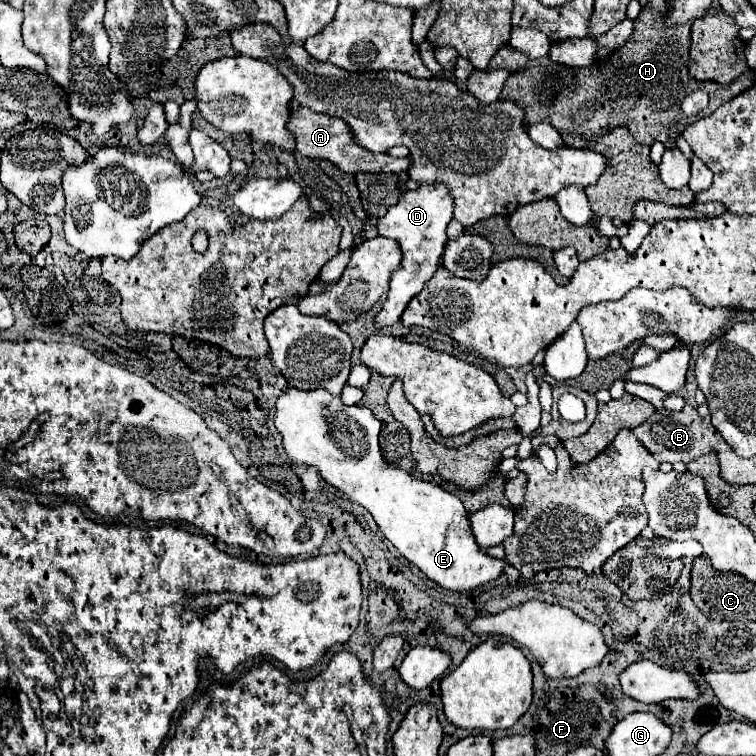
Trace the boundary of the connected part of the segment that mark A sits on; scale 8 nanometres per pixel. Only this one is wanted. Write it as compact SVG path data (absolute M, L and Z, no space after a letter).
M302 106L300 110L296 110L296 114L290 116L288 130L292 130L296 134L296 152L300 152L306 158L330 160L340 170L350 172L350 174L358 174L358 172L406 172L412 166L410 156L394 158L390 154L376 154L376 152L362 148L356 142L352 128L344 120L340 120L336 116L332 118L328 114L318 114L306 106Z

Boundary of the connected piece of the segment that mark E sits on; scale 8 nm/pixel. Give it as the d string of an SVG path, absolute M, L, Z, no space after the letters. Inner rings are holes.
M290 386L276 398L274 426L282 434L282 446L292 462L318 468L320 476L328 484L332 484L336 490L346 494L352 502L364 506L374 516L382 534L398 548L398 552L442 588L454 590L454 592L468 592L504 574L508 566L504 560L490 558L482 550L478 550L476 540L470 534L470 522L460 498L452 496L450 492L442 490L432 482L418 480L410 476L406 470L398 470L384 462L378 446L378 434L382 424L372 414L372 410L364 406L346 406L342 404L340 396L332 396L328 394L328 390L322 390L322 388L298 390Z

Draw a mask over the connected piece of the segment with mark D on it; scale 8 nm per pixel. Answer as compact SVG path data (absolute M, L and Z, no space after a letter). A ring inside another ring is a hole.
M418 186L416 192L406 192L404 198L392 208L388 208L388 214L378 220L378 234L386 238L398 240L402 248L402 264L396 274L390 278L390 292L382 306L382 310L374 318L374 328L382 330L400 320L400 314L404 312L404 306L410 298L414 298L424 284L432 278L432 274L438 268L438 260L446 246L446 226L452 220L452 198L446 190L446 186Z

